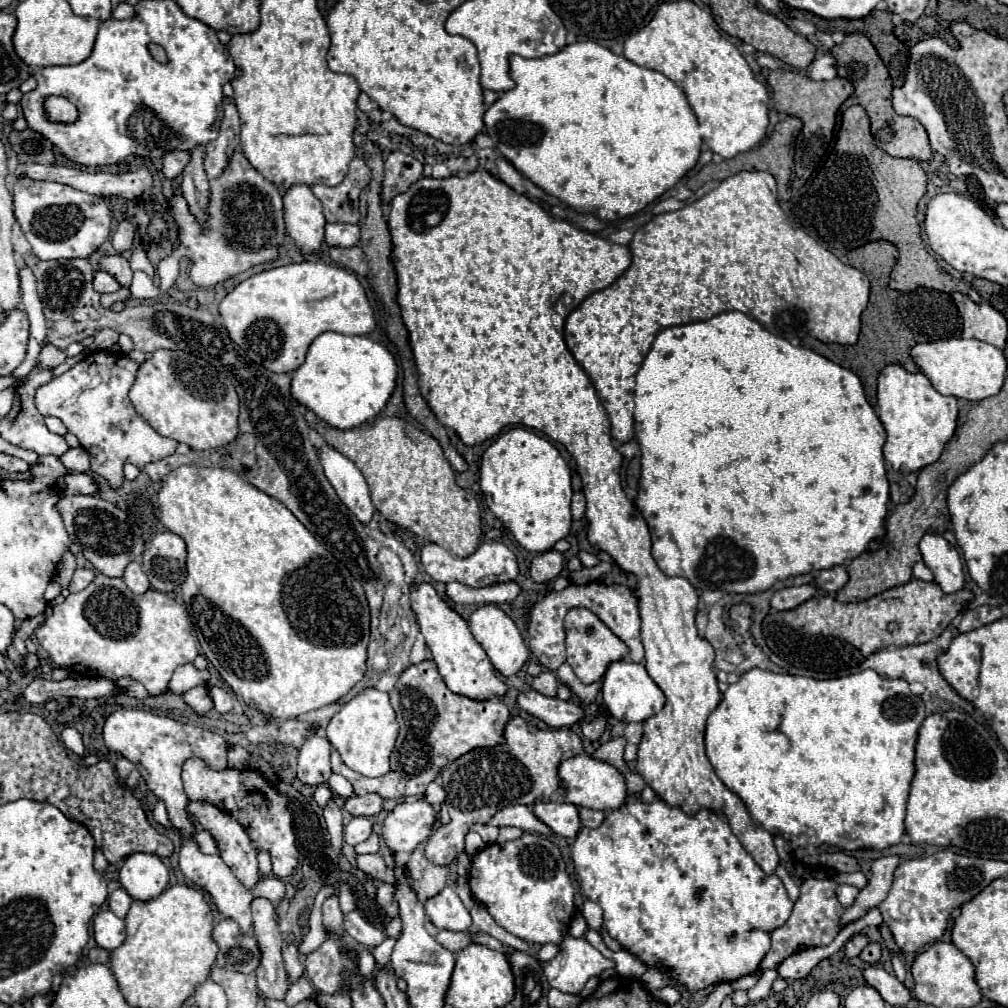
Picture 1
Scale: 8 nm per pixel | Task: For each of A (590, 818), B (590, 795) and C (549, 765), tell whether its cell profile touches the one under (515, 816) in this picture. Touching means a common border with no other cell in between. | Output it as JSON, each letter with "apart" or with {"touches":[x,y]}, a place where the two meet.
{"A":"apart","B":"apart","C":{"touches":[508,806]}}

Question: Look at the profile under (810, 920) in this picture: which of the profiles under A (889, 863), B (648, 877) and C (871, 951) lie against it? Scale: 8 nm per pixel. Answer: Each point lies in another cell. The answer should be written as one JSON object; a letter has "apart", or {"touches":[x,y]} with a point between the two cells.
{"A":{"touches":[840,918]},"B":{"touches":[774,930]},"C":"apart"}

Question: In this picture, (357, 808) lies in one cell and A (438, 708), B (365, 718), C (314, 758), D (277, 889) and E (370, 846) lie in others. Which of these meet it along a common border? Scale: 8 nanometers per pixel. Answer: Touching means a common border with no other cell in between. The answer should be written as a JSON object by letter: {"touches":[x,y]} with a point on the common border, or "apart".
{"A":{"touches":[370,792]},"B":"apart","C":"apart","D":"apart","E":"apart"}

